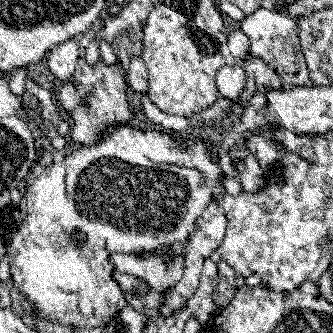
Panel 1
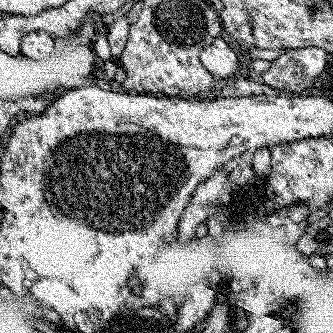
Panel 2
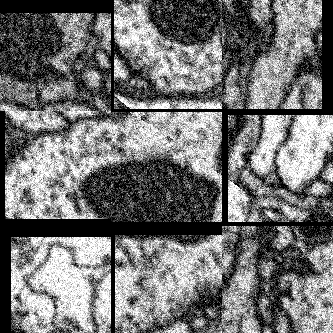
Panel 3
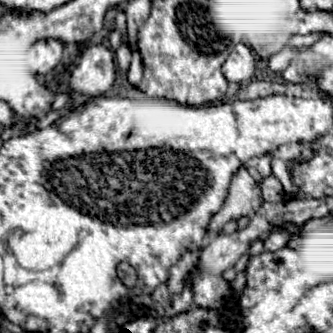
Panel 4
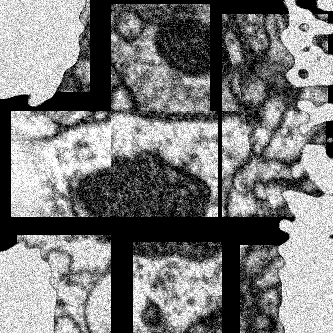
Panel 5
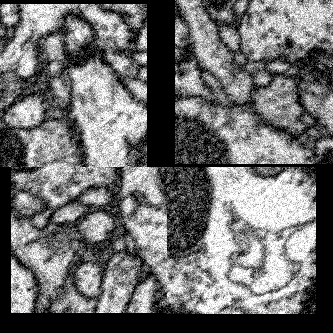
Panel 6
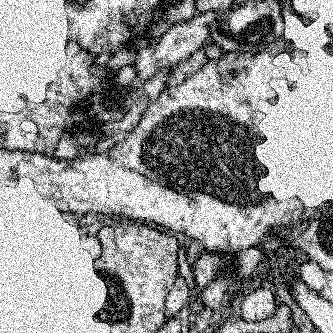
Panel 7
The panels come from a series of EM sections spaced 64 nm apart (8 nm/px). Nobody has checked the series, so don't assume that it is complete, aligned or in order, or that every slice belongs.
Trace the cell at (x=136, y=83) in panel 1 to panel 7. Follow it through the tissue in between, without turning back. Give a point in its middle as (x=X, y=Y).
(x=176, y=298)

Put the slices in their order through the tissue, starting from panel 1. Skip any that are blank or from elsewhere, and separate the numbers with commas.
1, 7, 2, 4, 6, 5, 3

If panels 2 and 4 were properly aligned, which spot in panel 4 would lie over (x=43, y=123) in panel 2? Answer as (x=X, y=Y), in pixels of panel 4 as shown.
(x=37, y=141)

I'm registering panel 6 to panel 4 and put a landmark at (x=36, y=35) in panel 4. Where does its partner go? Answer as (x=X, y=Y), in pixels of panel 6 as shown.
(x=67, y=293)

